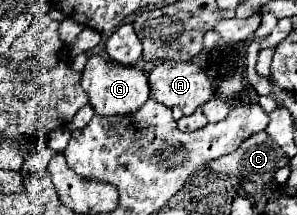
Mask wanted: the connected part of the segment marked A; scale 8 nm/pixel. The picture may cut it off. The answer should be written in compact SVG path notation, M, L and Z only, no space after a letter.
M158 62L148 82L152 98L166 106L180 106L184 114L192 114L212 96L210 80L192 62Z

